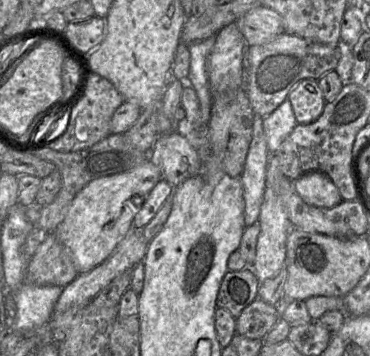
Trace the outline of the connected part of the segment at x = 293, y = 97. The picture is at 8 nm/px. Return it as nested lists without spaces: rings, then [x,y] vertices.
[[[315,79],[301,80],[291,89],[287,98],[291,102],[299,124],[310,124],[316,121],[327,103],[318,80]]]

